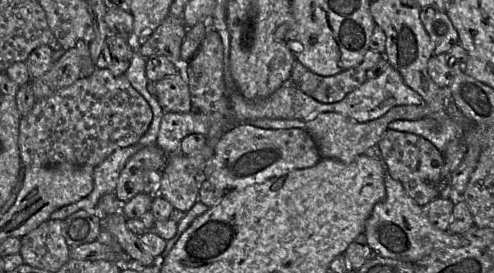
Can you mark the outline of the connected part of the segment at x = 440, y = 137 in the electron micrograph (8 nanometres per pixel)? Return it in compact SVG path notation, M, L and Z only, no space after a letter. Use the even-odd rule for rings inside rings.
M448 115L441 119L395 120L388 124L388 129L422 136L438 148L444 159L447 143L454 138L461 141L463 136L463 128Z

